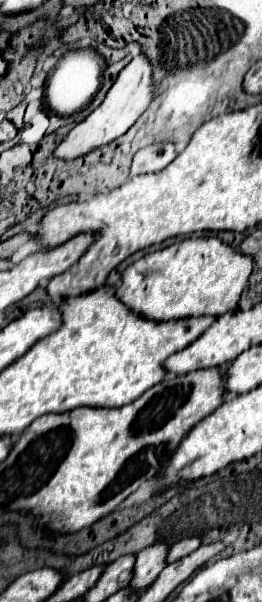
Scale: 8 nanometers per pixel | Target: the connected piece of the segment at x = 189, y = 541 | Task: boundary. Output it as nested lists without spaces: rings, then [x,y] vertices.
[[[187,537],[187,539],[181,539],[181,541],[177,541],[177,543],[173,543],[173,545],[169,547],[167,559],[165,559],[165,561],[167,561],[167,563],[173,563],[173,561],[177,561],[177,559],[189,555],[191,551],[195,551],[199,545],[201,545],[201,539],[199,539],[199,537]]]

